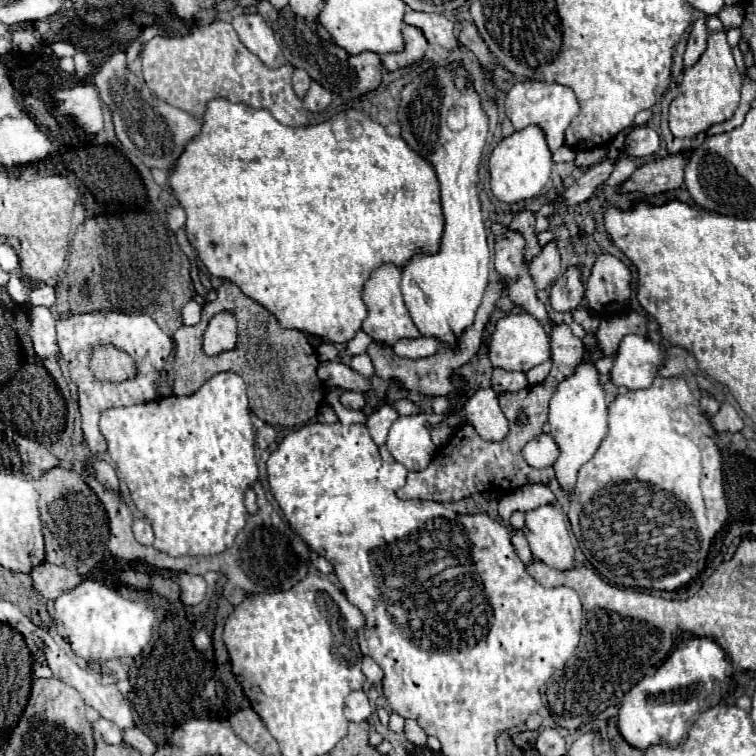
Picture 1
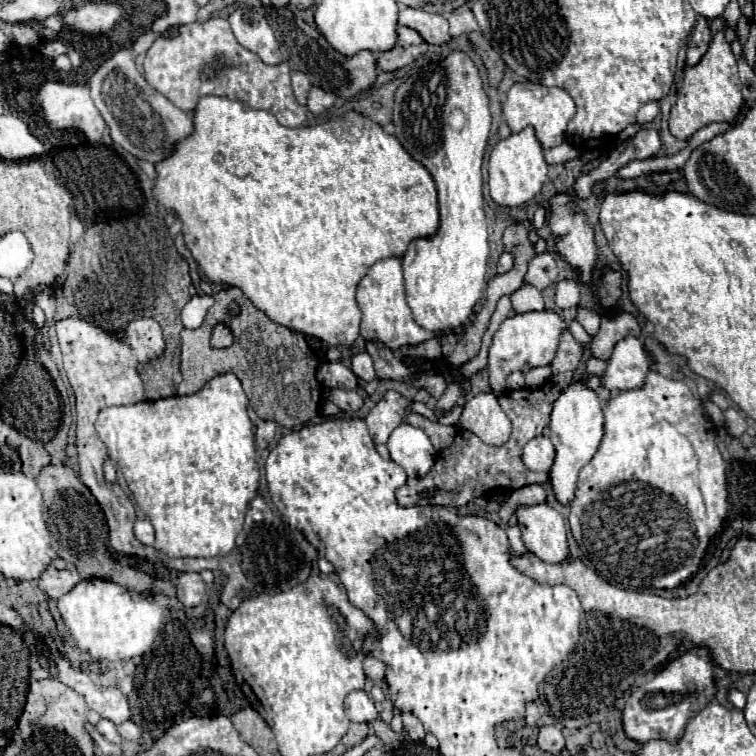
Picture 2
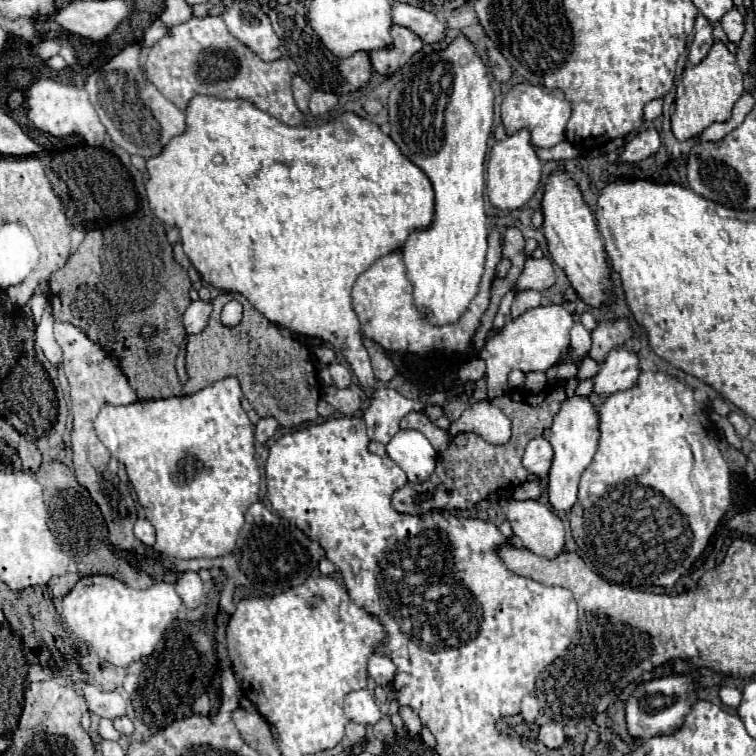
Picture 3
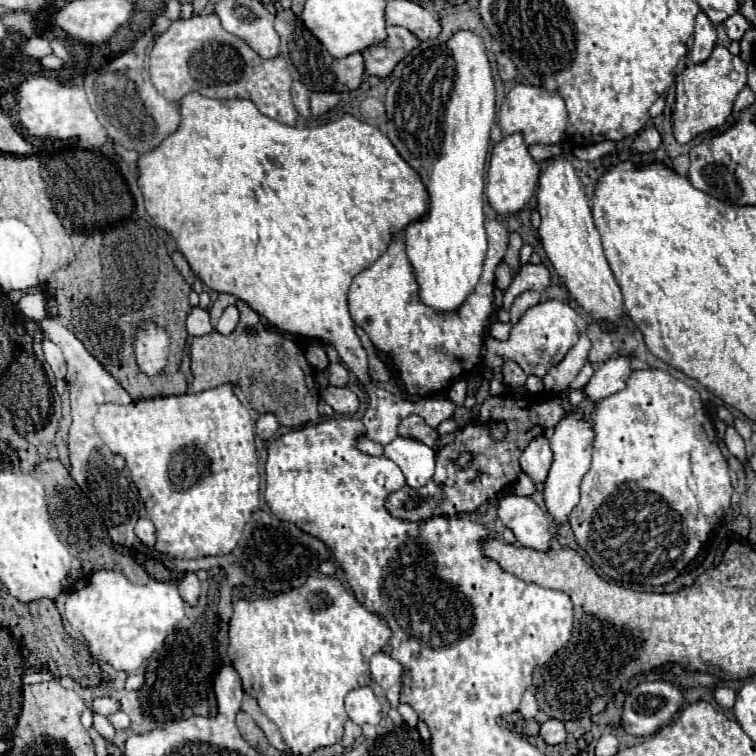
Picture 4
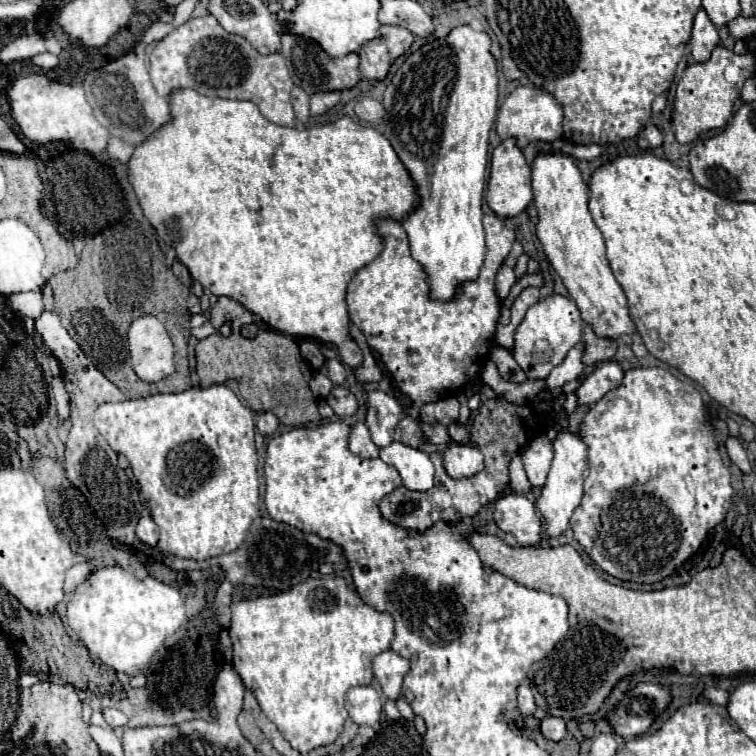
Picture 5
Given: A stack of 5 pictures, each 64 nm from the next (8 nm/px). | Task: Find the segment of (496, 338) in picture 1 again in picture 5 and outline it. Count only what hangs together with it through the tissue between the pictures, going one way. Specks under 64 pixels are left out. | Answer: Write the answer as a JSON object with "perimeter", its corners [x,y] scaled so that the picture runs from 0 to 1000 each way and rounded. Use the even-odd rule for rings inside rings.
{"perimeter":[[[730,389],[717,394],[706,405],[698,407],[693,423],[680,439],[680,460],[675,468],[696,492],[698,500],[722,500],[733,484],[738,484],[754,460],[759,460],[770,450],[767,413],[754,394],[743,394],[741,389]]]}

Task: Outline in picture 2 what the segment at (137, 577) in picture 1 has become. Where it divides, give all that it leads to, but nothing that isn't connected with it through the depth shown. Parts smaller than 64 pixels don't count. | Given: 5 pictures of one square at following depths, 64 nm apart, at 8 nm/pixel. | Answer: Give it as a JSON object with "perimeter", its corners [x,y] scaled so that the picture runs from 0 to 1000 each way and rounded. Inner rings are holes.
{"perimeter":[[[66,614],[53,624],[48,638],[58,653],[61,698],[63,693],[63,701],[69,706],[69,728],[74,730],[77,738],[98,746],[108,765],[130,762],[130,765],[151,767],[153,772],[180,783],[201,780],[201,765],[196,759],[183,754],[167,754],[161,746],[153,746],[153,741],[146,738],[146,730],[140,725],[143,698],[140,698],[138,677],[95,619],[82,614]]]}

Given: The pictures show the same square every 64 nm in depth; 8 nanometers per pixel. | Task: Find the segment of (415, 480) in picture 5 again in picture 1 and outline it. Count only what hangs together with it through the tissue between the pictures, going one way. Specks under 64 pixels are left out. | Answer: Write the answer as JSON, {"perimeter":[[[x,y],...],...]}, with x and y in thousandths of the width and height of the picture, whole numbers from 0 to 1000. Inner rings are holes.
{"perimeter":[[[574,546],[526,550],[511,582],[511,593],[540,622],[561,622],[574,603],[574,585],[563,566],[565,560],[583,560],[591,548]]]}

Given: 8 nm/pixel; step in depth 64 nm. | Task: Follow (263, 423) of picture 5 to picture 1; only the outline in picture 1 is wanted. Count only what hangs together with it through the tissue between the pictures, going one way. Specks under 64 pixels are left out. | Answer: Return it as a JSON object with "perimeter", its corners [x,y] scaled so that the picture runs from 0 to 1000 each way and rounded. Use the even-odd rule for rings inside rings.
{"perimeter":[[[352,561],[347,569],[339,571],[339,587],[344,595],[352,595],[362,582],[365,582],[365,569],[357,561]]]}

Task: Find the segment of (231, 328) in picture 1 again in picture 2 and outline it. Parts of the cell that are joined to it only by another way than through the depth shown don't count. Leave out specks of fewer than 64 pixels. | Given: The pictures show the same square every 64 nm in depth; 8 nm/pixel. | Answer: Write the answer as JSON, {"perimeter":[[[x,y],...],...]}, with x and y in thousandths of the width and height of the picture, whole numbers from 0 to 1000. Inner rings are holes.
{"perimeter":[[[286,429],[286,434],[280,437],[280,444],[278,444],[278,455],[280,460],[302,460],[307,455],[310,444],[307,444],[307,437],[299,431],[299,429]]]}

